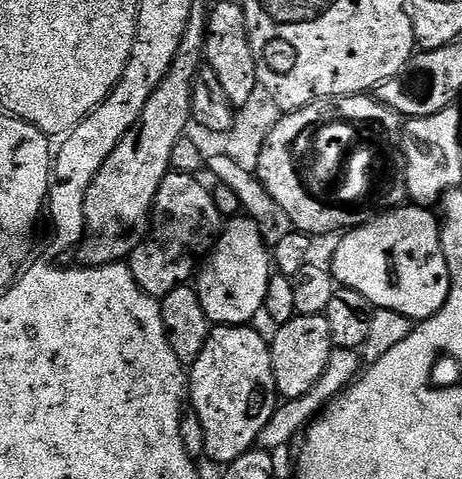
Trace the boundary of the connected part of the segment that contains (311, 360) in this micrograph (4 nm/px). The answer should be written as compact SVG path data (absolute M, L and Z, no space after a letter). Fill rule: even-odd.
M295 314L293 319L280 324L276 330L271 335L269 352L278 396L282 400L303 397L303 393L308 393L311 385L323 377L323 369L327 369L327 361L334 349L331 325L327 325L324 314Z

